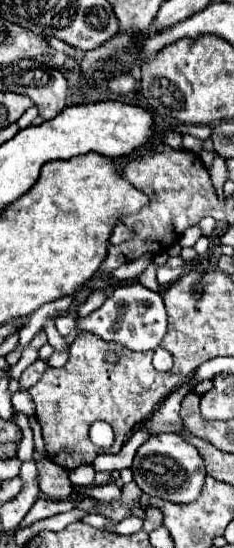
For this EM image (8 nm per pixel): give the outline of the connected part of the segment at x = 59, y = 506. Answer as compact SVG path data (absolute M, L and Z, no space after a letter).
M39 498L33 508L29 510L29 516L21 522L21 528L37 522L37 520L43 520L43 518L49 518L49 516L55 516L55 514L61 514L61 512L69 512L73 510L75 504L73 500L49 500L49 498Z

